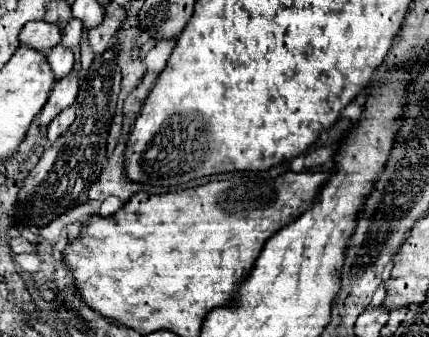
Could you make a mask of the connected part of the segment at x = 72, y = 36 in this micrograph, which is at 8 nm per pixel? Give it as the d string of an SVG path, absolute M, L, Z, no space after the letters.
M71 19L67 29L63 31L63 39L61 39L61 45L71 49L75 55L81 47L81 33L83 33L83 25L77 21L77 19Z

